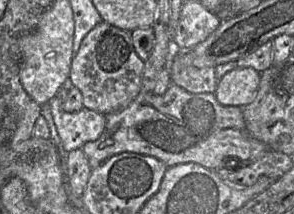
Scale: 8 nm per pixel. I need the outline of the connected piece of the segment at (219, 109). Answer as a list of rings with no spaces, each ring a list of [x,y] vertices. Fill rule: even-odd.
[[[171,84],[163,95],[139,93],[124,109],[105,115],[105,128],[101,136],[82,147],[92,169],[113,155],[132,152],[153,156],[167,167],[183,163],[196,163],[210,170],[228,168],[229,162],[249,165],[266,154],[270,149],[256,140],[248,132],[242,107],[221,105],[215,93],[189,93],[183,88]]]

